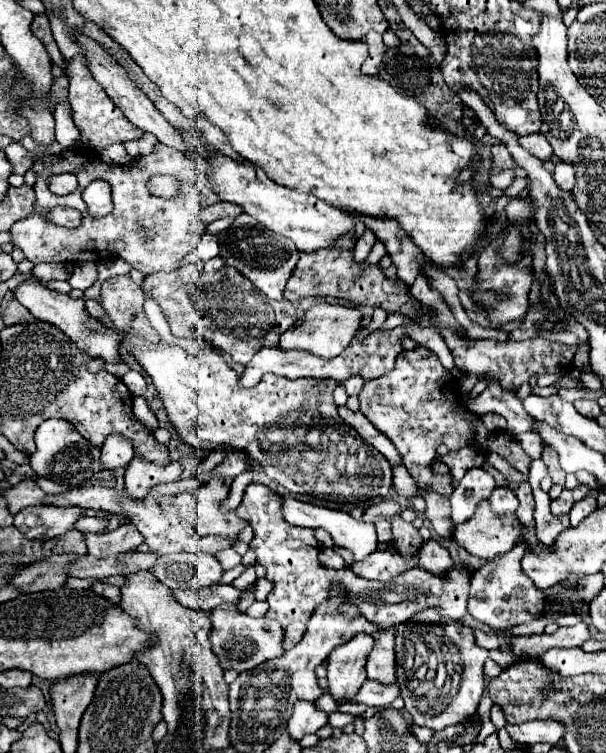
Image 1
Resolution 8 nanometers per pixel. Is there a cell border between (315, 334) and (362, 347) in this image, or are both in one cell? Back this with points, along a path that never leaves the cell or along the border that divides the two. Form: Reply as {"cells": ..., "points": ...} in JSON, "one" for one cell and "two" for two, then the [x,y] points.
{"cells":"two","points":[[326,358],[334,358],[335,356],[342,354],[343,350],[346,350],[347,346],[350,346],[351,342],[354,342],[355,339]]}

